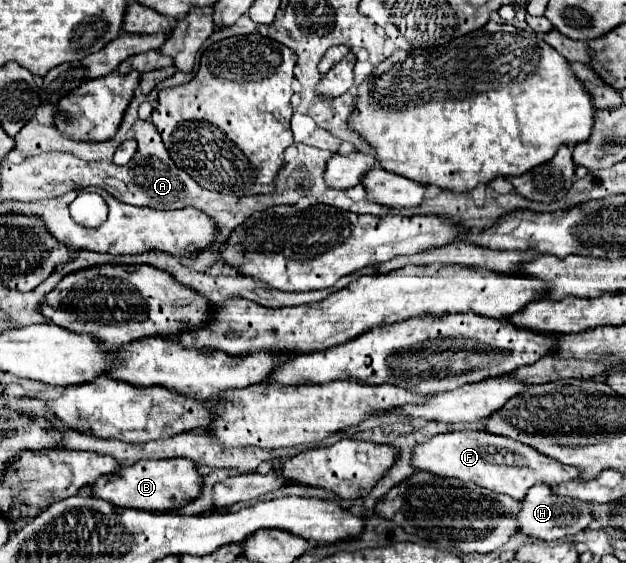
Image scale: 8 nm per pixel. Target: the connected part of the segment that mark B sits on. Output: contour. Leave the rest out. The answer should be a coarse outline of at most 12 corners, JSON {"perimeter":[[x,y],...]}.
{"perimeter":[[185,457],[137,461],[99,477],[93,495],[117,507],[171,511],[199,497]]}

